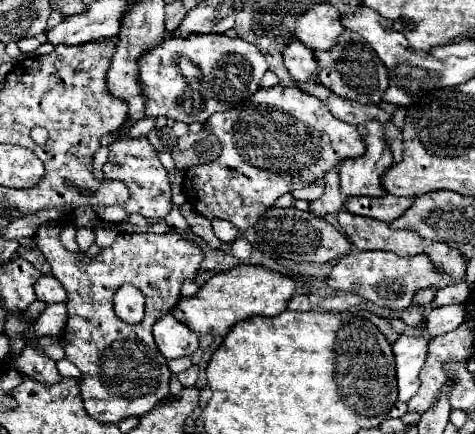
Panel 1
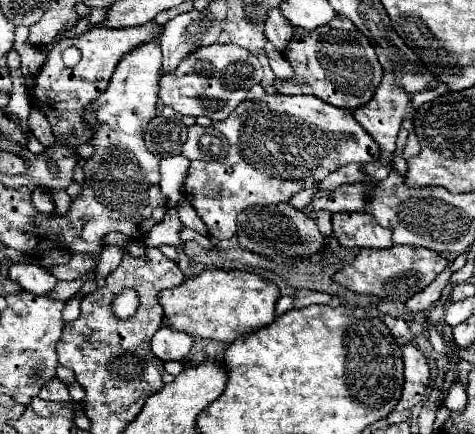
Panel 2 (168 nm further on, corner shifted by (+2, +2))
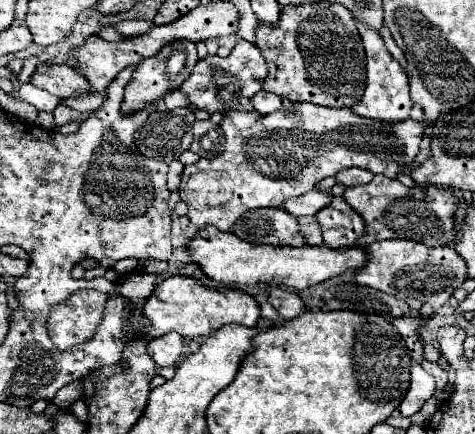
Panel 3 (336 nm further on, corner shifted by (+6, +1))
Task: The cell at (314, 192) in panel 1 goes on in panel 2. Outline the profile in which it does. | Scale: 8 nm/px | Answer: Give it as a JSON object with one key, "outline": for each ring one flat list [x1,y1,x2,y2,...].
{"outline":[[348,164,326,176,320,184,316,184,318,190,334,190,342,184,354,184,354,182,366,182,366,176,362,172,362,164]]}

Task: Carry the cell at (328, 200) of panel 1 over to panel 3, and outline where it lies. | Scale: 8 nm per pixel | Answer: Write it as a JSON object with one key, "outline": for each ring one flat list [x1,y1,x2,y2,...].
{"outline":[[302,217,302,219,298,219,298,223,300,223,302,235,306,237,308,245,320,245,322,243,322,235,320,235,320,229,318,229,318,223,314,217]]}

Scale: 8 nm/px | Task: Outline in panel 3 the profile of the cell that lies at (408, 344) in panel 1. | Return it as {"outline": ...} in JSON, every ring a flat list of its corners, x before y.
{"outline":[[412,361,412,383,406,399,394,409,394,417,412,417,420,407,434,395,436,383,430,373,426,373,416,361]]}

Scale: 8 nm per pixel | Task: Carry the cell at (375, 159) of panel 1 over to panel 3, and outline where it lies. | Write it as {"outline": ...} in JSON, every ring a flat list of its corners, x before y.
{"outline":[[356,19,356,27,362,37,364,51,366,51,366,91,364,91,362,99,358,101,358,105,352,107,352,111,356,115,374,117,378,121,392,121,394,123,394,121,408,119,414,101,410,99,410,93,408,93,406,73,402,71,400,63,390,55,382,37,374,29,370,29,368,25,362,25,362,21,358,21,358,19]]}

